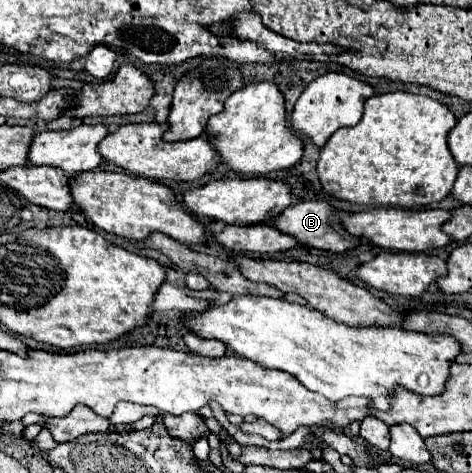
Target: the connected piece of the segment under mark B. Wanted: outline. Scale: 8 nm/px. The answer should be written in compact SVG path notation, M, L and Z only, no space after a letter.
M300 202L300 204L292 204L290 208L286 208L282 212L282 216L278 216L272 222L278 230L294 236L300 244L304 246L314 246L320 250L330 250L330 252L344 252L350 248L356 248L360 244L360 238L352 236L350 232L346 232L346 228L342 228L338 210L334 214L332 206L326 202Z

